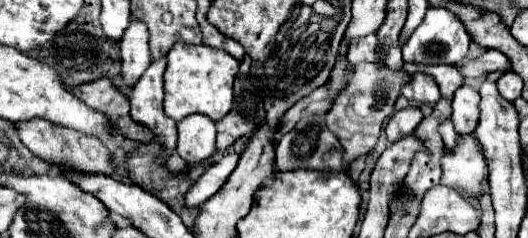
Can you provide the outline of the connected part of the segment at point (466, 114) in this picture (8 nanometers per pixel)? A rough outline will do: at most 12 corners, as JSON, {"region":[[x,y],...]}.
{"region":[[473,86],[455,90],[451,122],[457,134],[475,132],[481,96]]}

